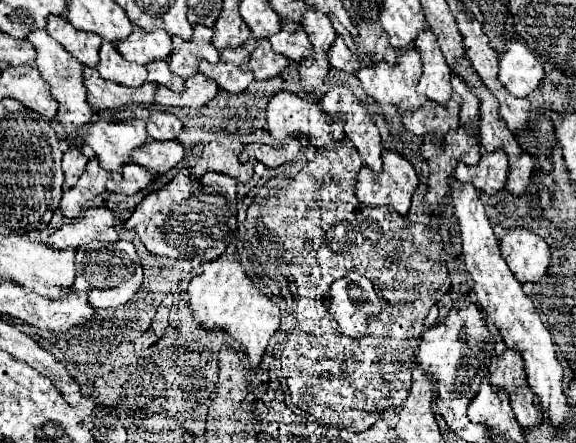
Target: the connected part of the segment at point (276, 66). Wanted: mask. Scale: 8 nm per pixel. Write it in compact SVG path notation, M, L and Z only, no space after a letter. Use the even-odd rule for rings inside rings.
M258 40L256 48L250 56L250 62L244 64L244 70L250 70L256 80L268 80L268 78L282 74L282 70L288 66L288 62L290 62L288 58L284 58L282 54L276 54L270 48L268 40Z

